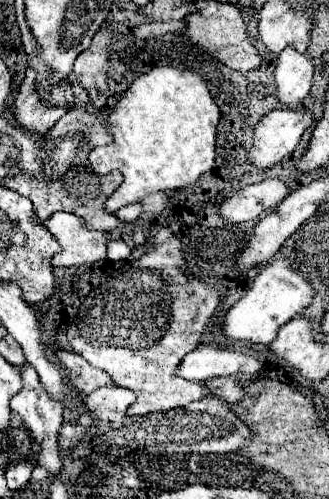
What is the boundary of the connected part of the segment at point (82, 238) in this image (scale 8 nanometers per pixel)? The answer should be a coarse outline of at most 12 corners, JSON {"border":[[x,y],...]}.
{"border":[[55,213],[43,227],[61,253],[53,267],[91,265],[107,257],[107,233],[75,215]]}

